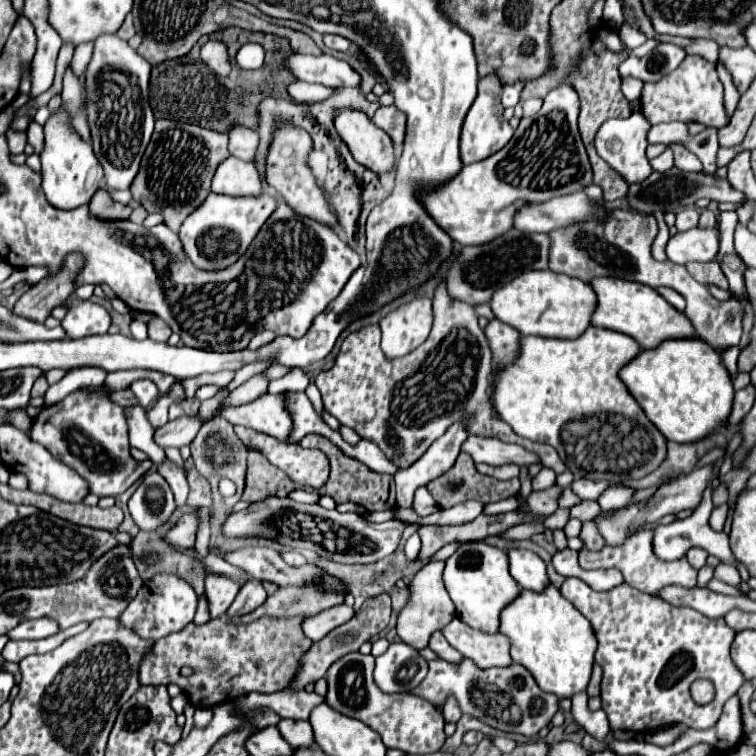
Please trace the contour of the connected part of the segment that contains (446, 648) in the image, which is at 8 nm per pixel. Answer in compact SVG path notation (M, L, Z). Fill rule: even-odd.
M437 630L435 634L431 634L431 638L429 638L429 648L431 648L437 656L441 656L441 658L445 658L445 660L449 660L449 662L459 662L459 660L463 658L463 654L459 654L455 648L451 648L451 644L443 638L443 632L441 632L441 630Z

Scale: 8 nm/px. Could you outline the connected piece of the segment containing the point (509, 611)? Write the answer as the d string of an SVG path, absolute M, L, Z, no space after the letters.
M553 584L543 592L521 590L521 594L501 612L499 632L511 638L511 658L533 674L543 692L551 692L563 700L587 690L597 650L595 630Z

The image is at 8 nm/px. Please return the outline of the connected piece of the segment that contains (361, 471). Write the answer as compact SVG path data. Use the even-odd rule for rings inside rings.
M308 434L300 441L304 448L317 448L323 450L331 462L331 476L327 480L327 484L321 488L321 494L331 496L337 504L343 502L355 502L359 506L363 506L365 510L387 510L387 508L395 508L393 500L393 484L391 484L392 476L388 474L375 474L371 468L363 466L363 462L345 456L335 444L331 444L329 438L323 438L318 434Z

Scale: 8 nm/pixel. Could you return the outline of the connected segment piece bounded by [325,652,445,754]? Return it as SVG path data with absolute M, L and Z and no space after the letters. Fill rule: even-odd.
M351 652L339 658L339 662L333 662L327 670L327 696L325 702L351 718L357 718L377 730L389 748L403 750L407 754L431 754L437 752L445 742L443 732L443 714L439 708L435 708L431 702L417 698L413 694L385 694L377 688L373 682L373 666L375 658L371 654Z

